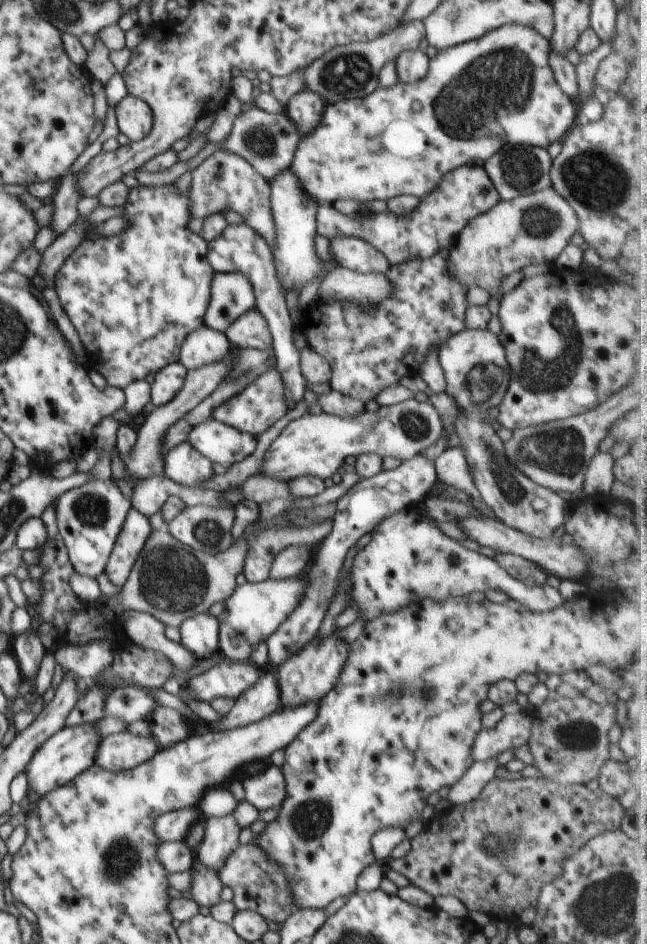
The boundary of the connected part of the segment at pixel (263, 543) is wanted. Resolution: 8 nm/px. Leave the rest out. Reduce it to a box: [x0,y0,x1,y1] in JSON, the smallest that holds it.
[243,520,333,583]

